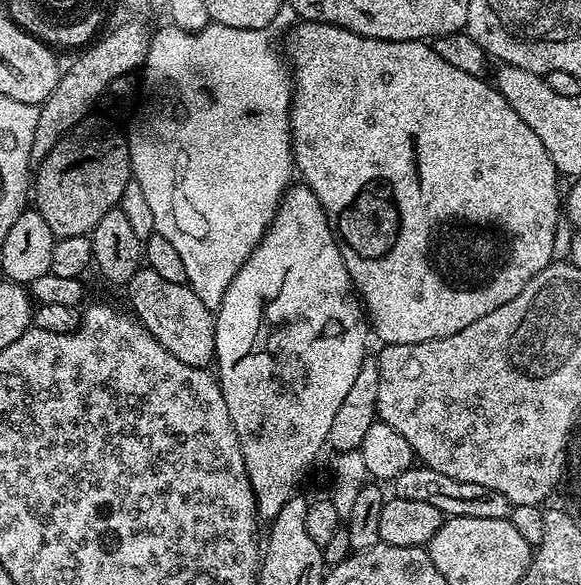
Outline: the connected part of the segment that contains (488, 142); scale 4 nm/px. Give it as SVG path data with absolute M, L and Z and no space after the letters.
M302 20L300 24L288 34L288 36L290 35L289 57L287 53L287 61L291 66L291 81L295 86L293 103L289 107L289 135L293 142L293 164L300 180L308 185L309 190L319 199L329 220L329 227L340 242L340 246L355 249L353 253L349 251L349 253L341 254L349 272L349 278L353 281L356 292L363 302L363 309L367 314L367 321L372 332L374 329L378 339L385 345L434 341L443 339L447 335L455 335L455 331L463 331L463 327L471 327L471 323L475 323L475 319L483 319L483 315L491 315L491 311L495 311L495 307L503 307L503 303L511 303L511 299L515 299L515 295L519 295L519 291L523 291L523 287L527 287L530 279L539 271L546 269L552 262L551 245L555 238L556 223L563 217L563 193L562 190L557 190L559 174L551 155L547 155L547 147L543 147L543 143L539 143L535 131L531 131L531 127L527 127L527 123L523 123L523 119L519 119L519 115L515 115L515 107L511 107L511 103L507 99L503 99L503 95L490 82L488 85L484 76L467 75L467 71L459 71L456 67L451 67L451 63L446 63L440 55L435 55L432 44L425 41L384 41L374 37L364 37L358 33L352 33L350 29L340 29L338 25L328 25L322 21Z

